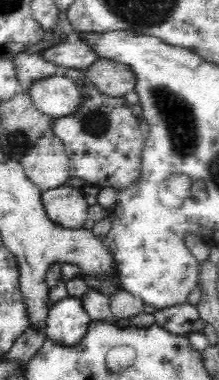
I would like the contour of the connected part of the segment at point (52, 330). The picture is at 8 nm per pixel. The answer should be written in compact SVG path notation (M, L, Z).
M71 296L50 306L45 337L55 344L75 346L86 335L91 323L82 301Z

